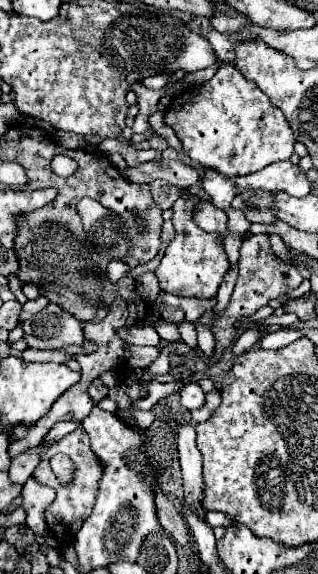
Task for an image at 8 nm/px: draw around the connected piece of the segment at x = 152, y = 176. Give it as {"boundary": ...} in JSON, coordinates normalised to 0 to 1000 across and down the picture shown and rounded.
{"boundary":[[[494,275],[494,279],[469,279],[456,286],[437,286],[431,293],[412,293],[393,300],[406,307],[406,314],[418,317],[456,317],[456,321],[475,321],[481,314],[506,310],[519,317],[538,317],[544,324],[563,324],[575,331],[588,331],[594,324],[619,321],[626,307],[619,307],[619,296],[575,286],[569,279],[513,279],[513,275]]]}

